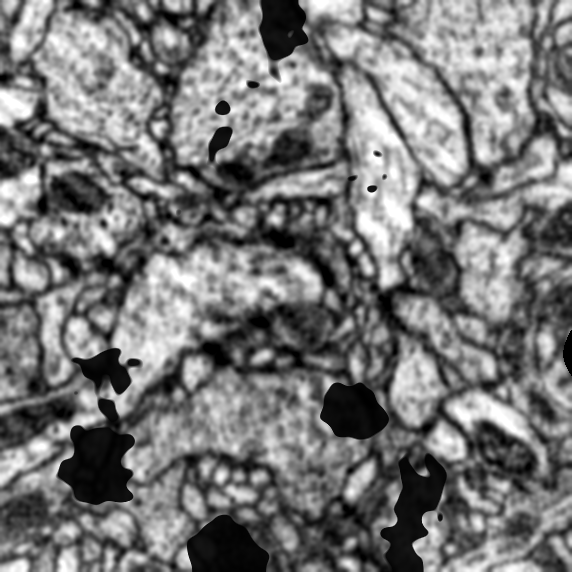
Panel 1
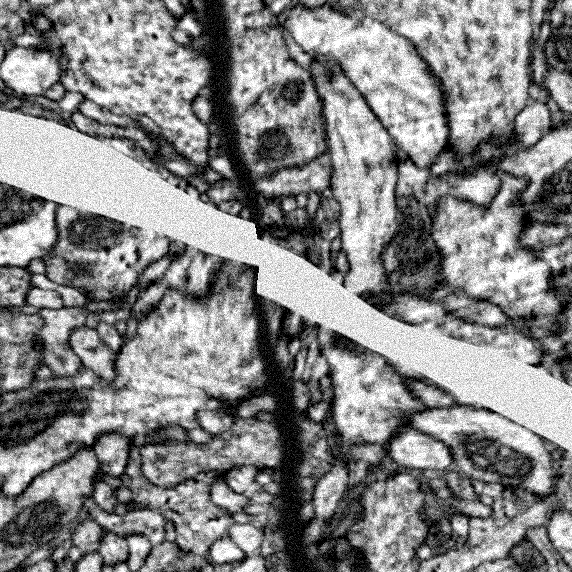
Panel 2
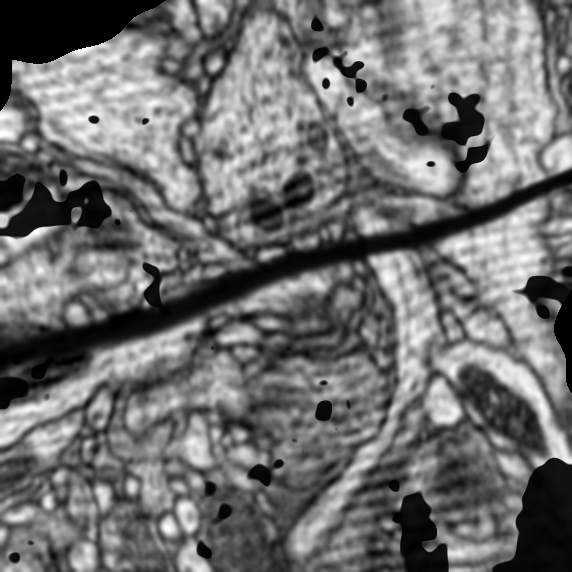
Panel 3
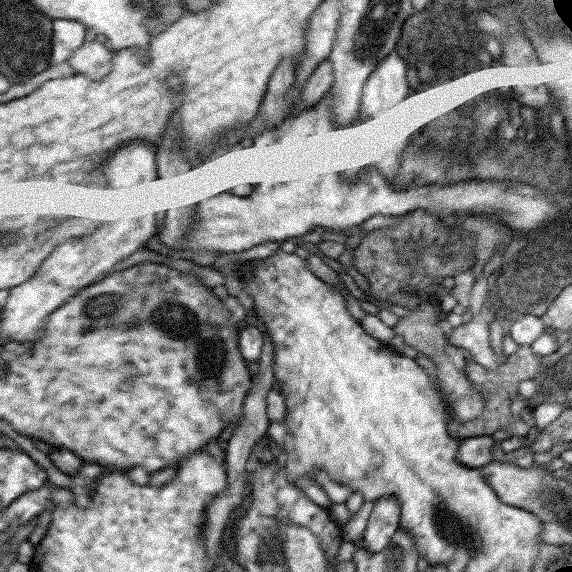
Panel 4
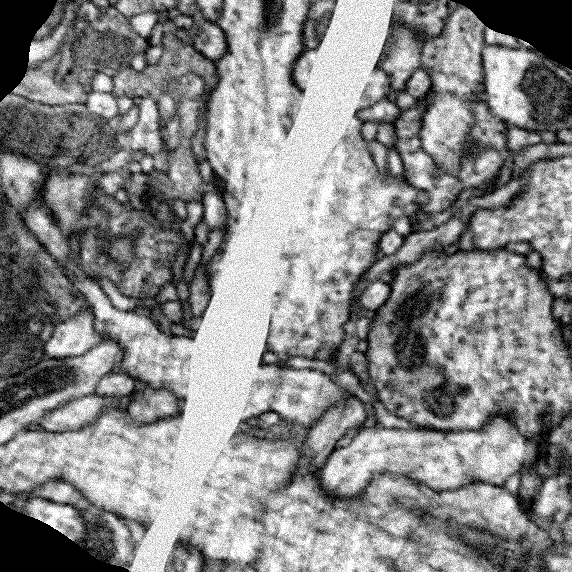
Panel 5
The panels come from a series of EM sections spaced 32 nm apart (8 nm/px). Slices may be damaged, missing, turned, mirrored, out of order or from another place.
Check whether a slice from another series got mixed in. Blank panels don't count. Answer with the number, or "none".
none

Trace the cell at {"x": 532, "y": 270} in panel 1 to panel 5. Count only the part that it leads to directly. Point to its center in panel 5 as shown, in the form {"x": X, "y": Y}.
{"x": 189, "y": 569}

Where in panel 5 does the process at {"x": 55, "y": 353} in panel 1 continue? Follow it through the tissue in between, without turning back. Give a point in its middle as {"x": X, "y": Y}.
{"x": 397, "y": 48}

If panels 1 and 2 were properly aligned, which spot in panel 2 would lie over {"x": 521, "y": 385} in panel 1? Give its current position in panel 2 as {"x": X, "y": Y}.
{"x": 561, "y": 365}

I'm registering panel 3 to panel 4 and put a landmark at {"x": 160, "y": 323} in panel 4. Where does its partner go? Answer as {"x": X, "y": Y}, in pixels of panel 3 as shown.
{"x": 297, "y": 179}

